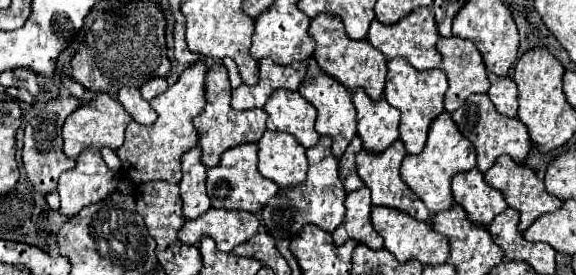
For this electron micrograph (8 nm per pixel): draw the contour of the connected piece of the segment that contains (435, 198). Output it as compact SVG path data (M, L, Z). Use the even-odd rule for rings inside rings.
M449 112L439 114L431 128L429 136L425 142L425 148L417 156L405 156L401 164L401 180L417 194L417 198L433 212L449 210L453 206L453 196L451 196L451 178L459 172L469 172L475 168L475 148L473 144L461 136L457 130L455 122L451 120Z

